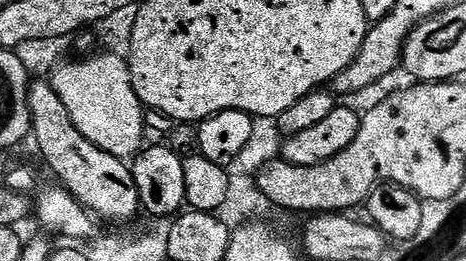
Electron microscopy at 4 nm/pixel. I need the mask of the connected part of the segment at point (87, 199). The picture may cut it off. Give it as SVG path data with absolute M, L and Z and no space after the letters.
M32 81L27 88L29 112L31 113L30 137L39 145L39 154L47 166L56 174L58 185L68 190L77 201L96 219L107 222L131 222L141 214L137 184L126 161L85 140L77 132L77 124L69 120L61 96L51 87L50 81Z

